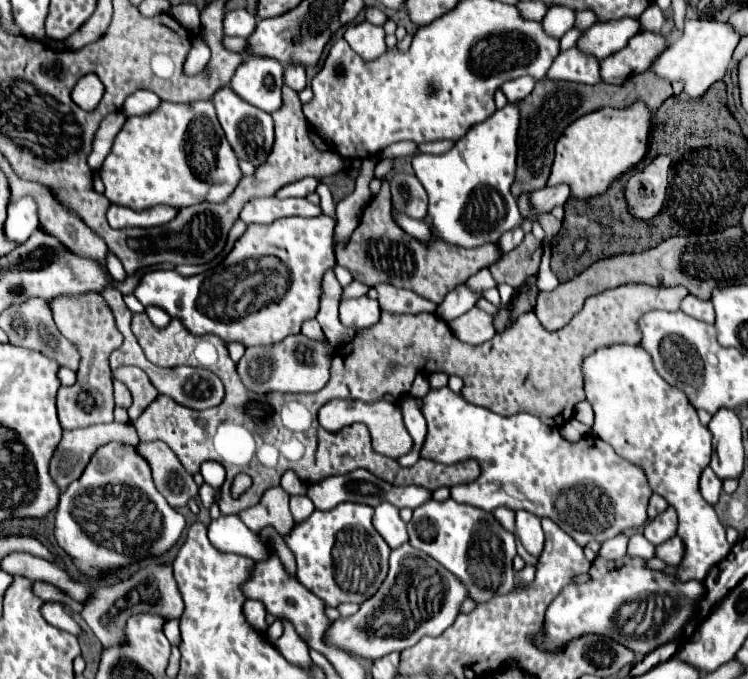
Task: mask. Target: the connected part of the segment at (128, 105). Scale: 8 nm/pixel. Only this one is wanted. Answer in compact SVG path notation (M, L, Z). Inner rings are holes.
M136 90L134 94L130 94L124 100L122 106L122 114L124 116L138 116L138 114L150 114L152 108L156 108L160 104L158 96L149 90Z

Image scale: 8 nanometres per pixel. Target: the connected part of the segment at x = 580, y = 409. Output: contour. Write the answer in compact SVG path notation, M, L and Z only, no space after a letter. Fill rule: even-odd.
M582 400L582 402L576 404L576 408L574 408L574 418L580 420L582 424L586 424L586 426L592 426L592 422L594 422L594 412L592 412L592 406L590 406L588 400Z

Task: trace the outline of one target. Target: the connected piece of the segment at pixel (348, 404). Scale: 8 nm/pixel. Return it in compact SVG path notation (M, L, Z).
M334 400L334 402L324 404L322 410L320 410L320 426L330 430L330 432L338 432L340 428L350 426L354 422L364 422L370 428L372 446L380 454L386 454L390 458L400 458L412 448L412 438L410 438L410 434L406 434L402 410L400 410L400 406L396 406L392 402L386 402L386 400L376 400L376 402Z

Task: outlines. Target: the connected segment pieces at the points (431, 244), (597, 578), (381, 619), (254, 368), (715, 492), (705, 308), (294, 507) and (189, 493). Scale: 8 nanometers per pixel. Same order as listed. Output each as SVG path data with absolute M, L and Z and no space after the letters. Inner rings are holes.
M382 180L382 190L366 204L358 228L354 230L346 248L336 250L336 262L350 268L354 280L376 286L380 282L414 290L416 294L440 304L444 296L458 284L466 282L480 268L488 268L500 260L500 244L488 242L478 248L460 248L456 244L446 244L432 232L432 238L424 244L414 236L406 234L390 214L390 190L388 182Z
M596 556L588 574L588 582L568 584L560 596L552 600L546 610L542 632L530 638L536 648L544 652L560 652L568 642L586 634L596 634L608 636L630 648L640 660L658 646L680 638L684 626L696 616L698 602L706 596L704 582L680 582L674 574L650 570L646 560L638 556L624 556L620 560Z
M406 542L406 544L392 550L390 570L388 570L386 580L378 588L378 592L370 600L362 602L360 610L354 616L338 618L336 622L332 622L330 636L326 636L326 640L330 640L330 644L338 644L338 648L346 648L348 652L354 652L356 656L376 660L376 658L382 658L390 652L402 652L402 650L414 646L422 636L440 636L454 622L454 618L460 612L460 604L466 598L468 598L466 586L452 572L448 572L434 558L430 558L422 550L412 548Z
M304 334L286 336L278 344L270 346L252 346L246 348L246 354L238 362L238 374L246 388L258 394L266 392L316 392L326 386L330 380L332 366L332 346L328 340L310 340Z
M706 468L706 470L702 472L700 492L702 492L702 496L704 496L710 504L716 504L716 502L718 502L718 496L720 496L720 492L722 492L722 480L720 480L710 468Z
M686 296L686 300L682 300L682 312L702 320L702 322L708 322L708 324L714 324L715 312L710 300L700 300L700 298L694 298L694 296Z
M290 496L290 512L296 522L302 522L314 512L314 504L308 496Z
M170 448L168 452L142 452L142 458L146 458L150 464L154 484L168 504L186 506L190 498L198 496L200 486L194 482L192 474L180 464L178 456Z

